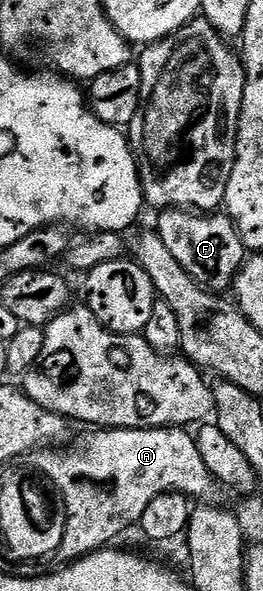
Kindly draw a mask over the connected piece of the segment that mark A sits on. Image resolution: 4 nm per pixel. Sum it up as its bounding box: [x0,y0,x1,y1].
[26,428,218,562]

